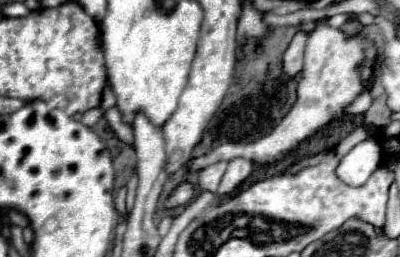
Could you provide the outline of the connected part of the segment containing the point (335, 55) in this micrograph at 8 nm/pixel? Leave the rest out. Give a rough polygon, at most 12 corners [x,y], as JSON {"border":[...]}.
{"border":[[323,21],[307,35],[297,103],[255,143],[193,157],[271,165],[343,115],[363,89],[369,39]]}

